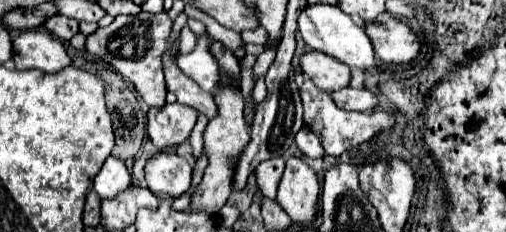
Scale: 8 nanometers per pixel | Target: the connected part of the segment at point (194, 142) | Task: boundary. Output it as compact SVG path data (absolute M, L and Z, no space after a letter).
M203 114L200 115L189 137L189 142L196 159L200 158L203 151L203 133L208 121L209 120L206 116Z

